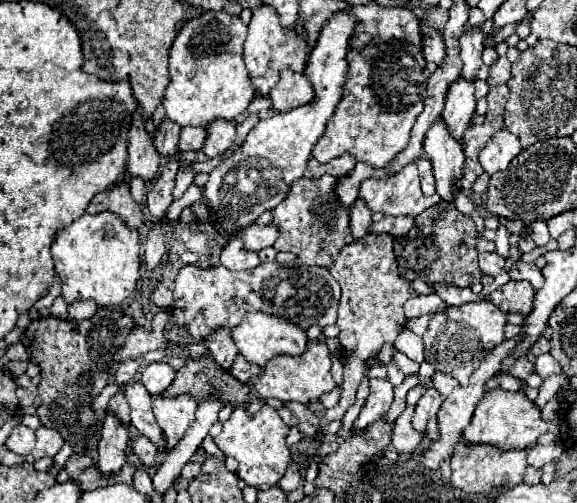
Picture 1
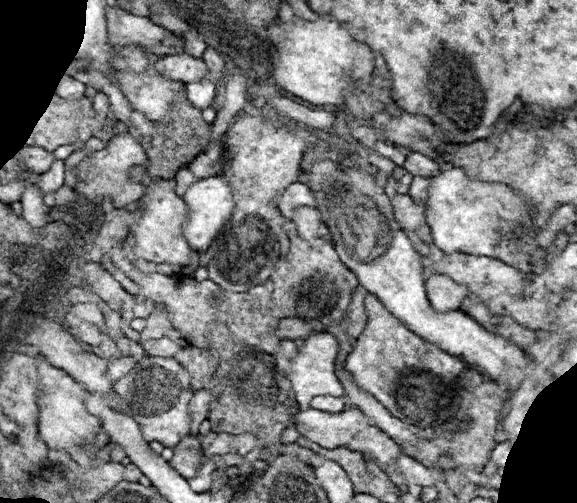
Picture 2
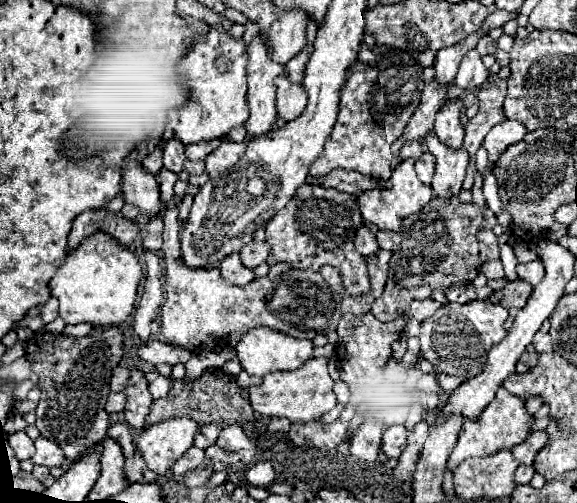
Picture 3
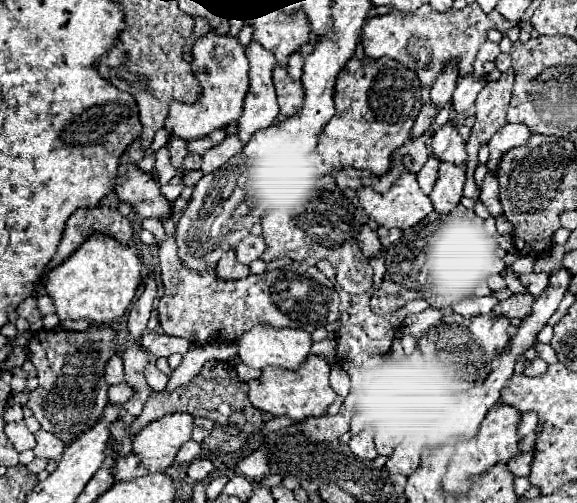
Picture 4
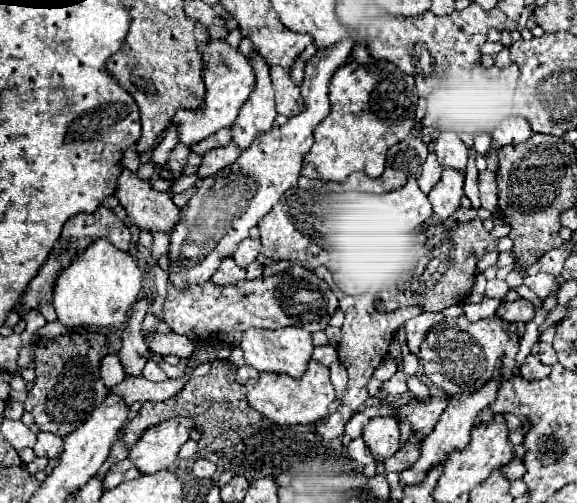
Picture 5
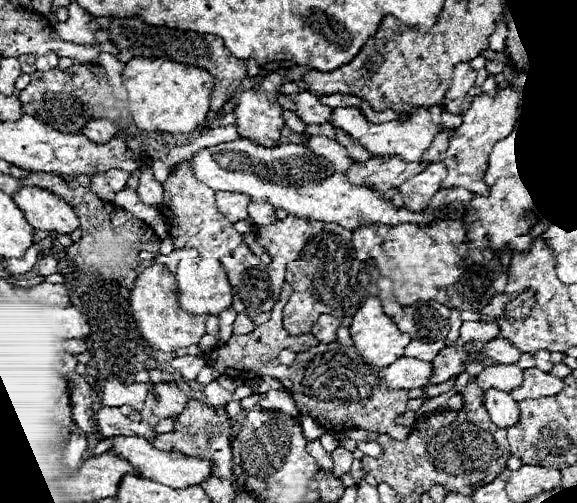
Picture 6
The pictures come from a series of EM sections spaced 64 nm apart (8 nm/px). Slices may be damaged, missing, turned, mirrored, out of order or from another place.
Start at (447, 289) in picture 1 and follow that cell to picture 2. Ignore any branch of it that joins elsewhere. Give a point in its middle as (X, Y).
(199, 404)

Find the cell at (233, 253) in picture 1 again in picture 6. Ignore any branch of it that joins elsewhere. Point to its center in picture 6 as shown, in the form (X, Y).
(233, 206)

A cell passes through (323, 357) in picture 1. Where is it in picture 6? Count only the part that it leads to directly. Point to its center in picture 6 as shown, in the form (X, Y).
(154, 308)

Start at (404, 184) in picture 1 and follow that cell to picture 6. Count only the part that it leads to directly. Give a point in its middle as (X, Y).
(376, 340)

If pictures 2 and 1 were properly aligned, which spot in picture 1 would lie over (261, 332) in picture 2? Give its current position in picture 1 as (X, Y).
(373, 258)

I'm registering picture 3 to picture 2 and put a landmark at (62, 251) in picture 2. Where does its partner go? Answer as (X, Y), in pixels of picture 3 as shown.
(346, 479)

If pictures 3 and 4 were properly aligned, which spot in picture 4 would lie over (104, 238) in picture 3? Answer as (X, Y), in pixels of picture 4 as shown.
(103, 230)

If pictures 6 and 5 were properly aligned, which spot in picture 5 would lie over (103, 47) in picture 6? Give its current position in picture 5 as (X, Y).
(30, 333)

